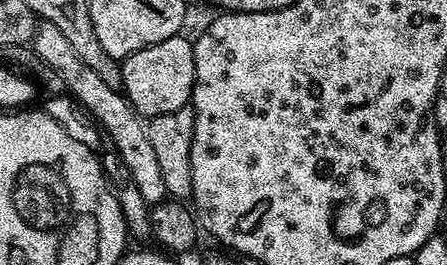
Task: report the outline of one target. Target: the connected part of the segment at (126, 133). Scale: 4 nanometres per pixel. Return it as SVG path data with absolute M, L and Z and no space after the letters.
M39 21L32 48L40 57L48 60L48 64L52 64L56 72L60 72L60 80L64 80L68 94L71 94L106 129L105 137L114 142L115 152L120 156L125 177L136 186L146 203L167 201L164 176L160 172L160 165L152 149L152 140L148 140L147 123L127 102L126 95L121 90L108 88L108 84L104 84L104 80L100 80L100 76L96 76L96 72L92 72L92 68L88 68L88 64L84 64L80 56L76 56L72 44L68 44L68 39L60 33L60 28L56 28L56 24Z

